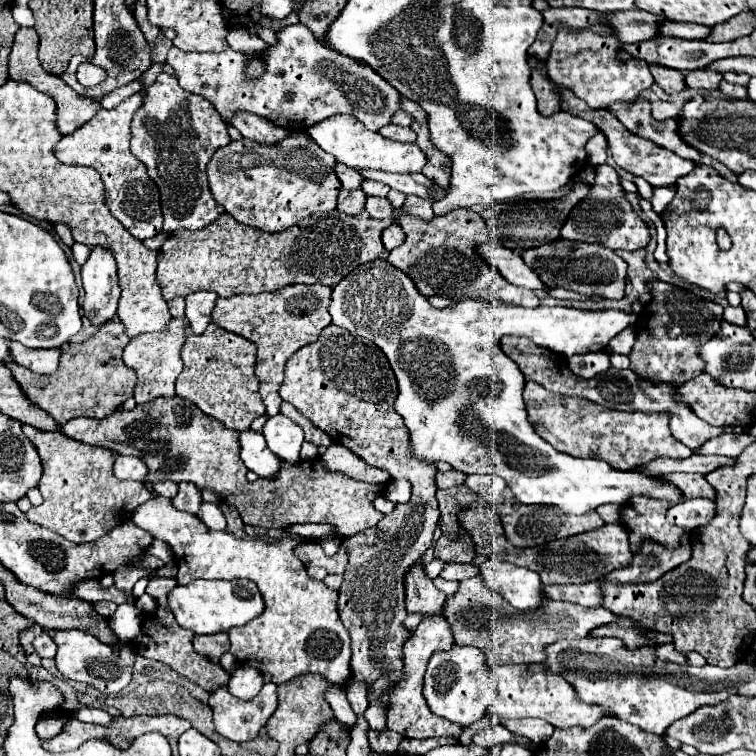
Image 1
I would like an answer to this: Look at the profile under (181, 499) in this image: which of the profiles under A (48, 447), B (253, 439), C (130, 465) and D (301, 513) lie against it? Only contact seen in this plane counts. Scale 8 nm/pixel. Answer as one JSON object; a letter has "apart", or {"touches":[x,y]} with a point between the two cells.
{"A":"apart","B":"apart","C":"apart","D":{"touches":[192,483]}}

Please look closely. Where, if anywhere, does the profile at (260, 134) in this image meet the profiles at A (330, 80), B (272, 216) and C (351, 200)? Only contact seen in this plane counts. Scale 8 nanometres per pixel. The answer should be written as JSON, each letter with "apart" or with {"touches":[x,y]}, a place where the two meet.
{"A":{"touches":[260,117]},"B":{"touches":[266,143]},"C":"apart"}

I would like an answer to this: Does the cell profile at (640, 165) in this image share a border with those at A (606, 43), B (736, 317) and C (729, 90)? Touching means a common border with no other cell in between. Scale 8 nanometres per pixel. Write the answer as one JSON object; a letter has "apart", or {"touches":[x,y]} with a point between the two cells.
{"A":{"touches":[577,97]},"B":"apart","C":"apart"}

